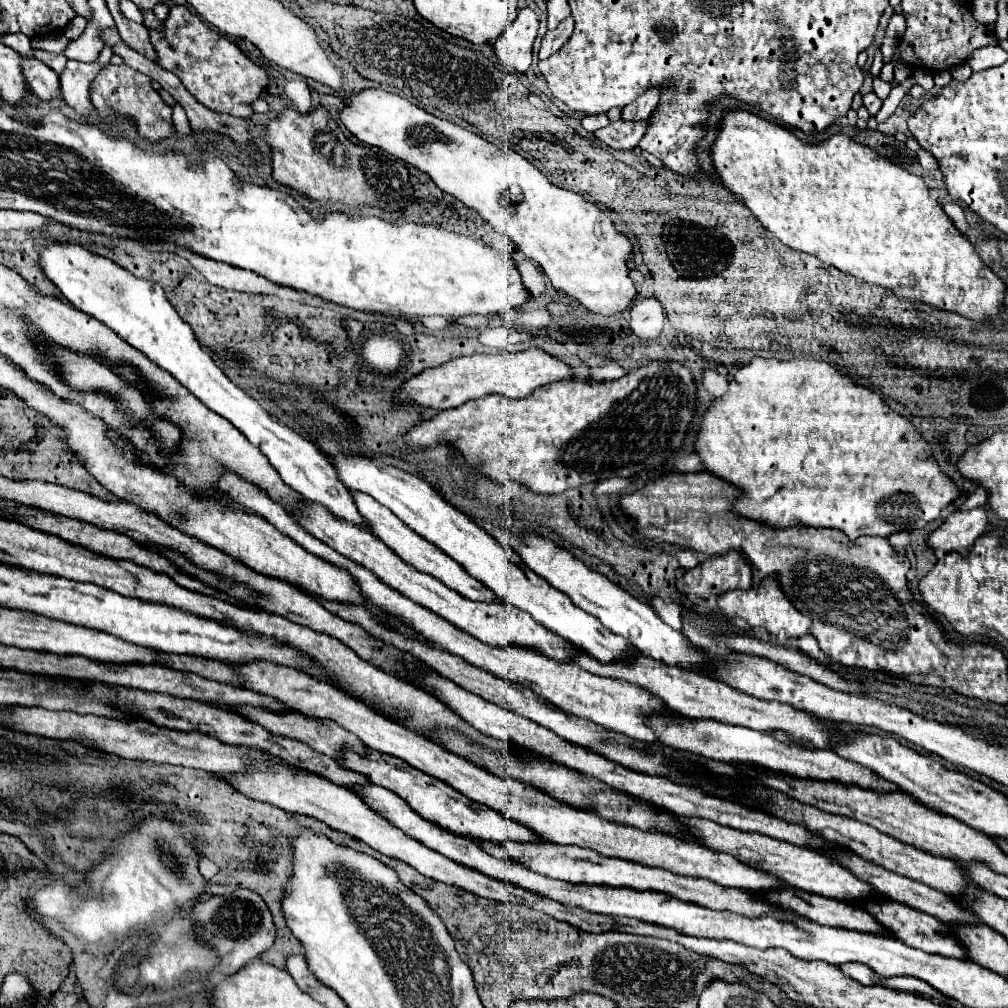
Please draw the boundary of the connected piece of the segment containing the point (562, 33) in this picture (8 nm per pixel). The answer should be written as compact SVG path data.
M568 16L566 20L562 20L562 24L552 30L552 32L546 32L544 38L542 38L542 44L540 44L540 60L546 60L550 58L552 54L556 54L568 40L568 36L572 34L572 28L574 28L574 18Z

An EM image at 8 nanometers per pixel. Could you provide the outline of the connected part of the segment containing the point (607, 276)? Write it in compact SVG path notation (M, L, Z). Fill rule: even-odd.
M366 88L350 94L348 104L344 104L344 108L340 110L340 120L348 128L348 132L360 142L376 146L426 172L440 190L452 194L466 206L474 208L486 222L492 224L494 230L510 236L520 252L536 260L558 292L564 292L580 306L588 308L594 314L620 316L634 300L636 288L628 276L626 266L626 260L632 254L632 242L616 232L606 212L598 210L592 202L588 202L576 192L552 186L536 166L532 166L514 150L500 150L498 146L486 142L474 132L468 132L466 128L454 122L436 118L398 94L390 94L376 88Z

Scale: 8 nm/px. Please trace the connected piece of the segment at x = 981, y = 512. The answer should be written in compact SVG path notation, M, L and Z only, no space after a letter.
M974 508L968 512L952 512L944 520L944 524L934 530L928 538L928 546L932 550L942 550L942 552L960 552L966 554L972 544L976 542L978 536L986 532L986 510L984 508Z

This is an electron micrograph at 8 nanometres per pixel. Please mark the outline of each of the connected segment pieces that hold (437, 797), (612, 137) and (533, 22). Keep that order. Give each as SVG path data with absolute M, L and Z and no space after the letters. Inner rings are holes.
M344 748L344 752L336 760L340 762L342 768L364 774L372 784L392 790L396 796L406 800L408 806L414 812L418 812L422 818L436 822L438 826L442 826L458 836L466 836L466 838L474 838L474 840L492 840L498 844L502 844L506 840L536 840L536 836L532 836L532 832L528 832L528 828L524 828L512 820L504 820L504 816L500 816L500 812L496 814L496 810L468 800L464 794L456 792L454 788L448 788L448 784L444 784L432 776L426 776L424 772L416 772L416 768L410 768L410 764L396 760L394 756L388 756L388 754L370 750L370 748L368 748L368 754L360 756L352 748Z
M618 120L602 130L596 130L594 136L614 150L632 150L636 148L638 140L644 136L646 128L648 128L648 120L644 120L642 124L628 124L626 120Z
M522 8L518 18L496 40L494 52L498 60L516 74L526 74L532 62L532 44L538 36L538 16L530 8Z

